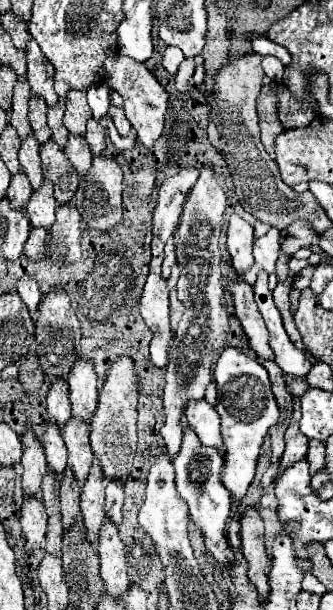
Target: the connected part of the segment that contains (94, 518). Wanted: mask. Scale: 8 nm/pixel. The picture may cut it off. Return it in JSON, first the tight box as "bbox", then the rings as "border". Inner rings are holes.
{"bbox":[81,462,105,546],"border":[[[93,462],[89,478],[81,492],[81,514],[83,514],[83,522],[87,528],[89,544],[93,544],[93,546],[97,544],[97,538],[101,532],[101,522],[105,520],[103,498],[105,498],[103,472],[101,472],[101,466],[97,462]]]}

